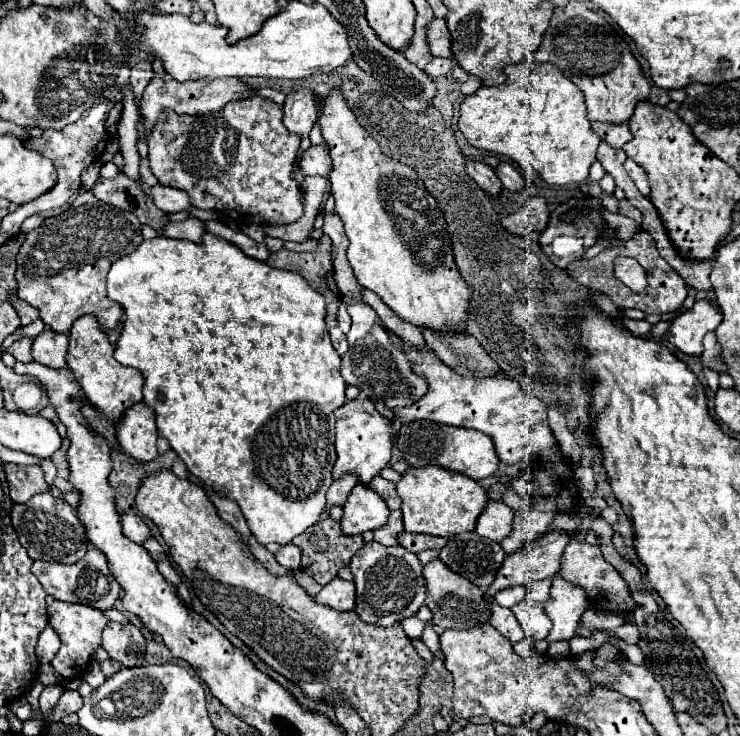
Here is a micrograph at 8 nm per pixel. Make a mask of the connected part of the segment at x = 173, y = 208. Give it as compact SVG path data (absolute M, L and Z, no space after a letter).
M161 184L151 188L151 198L153 198L155 206L163 212L179 212L179 210L187 210L191 206L189 198L185 198L185 194L181 194L181 190L161 186Z

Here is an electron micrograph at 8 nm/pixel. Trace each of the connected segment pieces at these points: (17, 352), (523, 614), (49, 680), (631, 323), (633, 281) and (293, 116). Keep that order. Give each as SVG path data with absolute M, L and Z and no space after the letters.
M19 338L13 342L13 346L9 348L9 354L15 356L15 360L19 362L33 362L33 356L31 356L31 346L33 346L33 338Z
M525 598L523 602L517 602L511 610L529 638L533 638L533 640L545 640L547 638L553 624L551 624L549 616L545 614L541 602Z
M41 664L41 668L39 668L39 680L45 686L49 686L49 684L61 684L63 682L63 678L53 670L51 664Z
M623 318L623 326L633 334L633 336L647 336L651 324L645 320L631 320L631 318Z
M617 258L615 260L615 276L629 286L633 292L641 292L647 286L645 270L639 262L633 262L633 258Z
M295 86L287 94L283 110L285 110L283 124L287 126L287 130L299 136L309 136L309 130L313 128L313 122L317 118L315 94L309 88Z

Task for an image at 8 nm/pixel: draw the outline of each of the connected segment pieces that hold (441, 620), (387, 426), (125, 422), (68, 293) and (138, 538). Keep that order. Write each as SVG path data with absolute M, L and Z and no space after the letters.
M439 558L429 562L423 568L423 576L427 582L427 600L425 604L433 612L433 624L441 628L455 628L455 630L469 630L475 624L485 624L489 622L491 610L489 602L483 596L483 590L479 586L473 586L467 578L461 578L459 574L453 574Z
M349 400L335 410L335 448L337 462L333 466L333 478L339 478L345 472L357 472L359 480L367 484L377 476L391 460L391 418L379 414L375 404L369 400Z
M143 402L131 406L123 414L121 424L117 424L117 440L123 452L141 462L157 458L157 438L155 412Z
M81 188L65 212L45 218L39 228L27 232L15 260L17 294L39 310L39 318L53 332L69 334L71 324L85 314L93 314L103 328L115 328L123 310L107 298L105 276L115 260L135 252L141 242L135 214L109 206Z
M117 510L119 512L119 518L121 518L121 528L123 528L123 534L133 540L133 542L143 542L145 538L149 538L151 530L149 526L135 514L135 510Z

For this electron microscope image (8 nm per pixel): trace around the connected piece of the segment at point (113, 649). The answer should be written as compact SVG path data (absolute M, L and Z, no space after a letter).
M109 622L101 636L101 648L111 656L111 660L127 668L141 666L145 662L145 638L133 624Z

